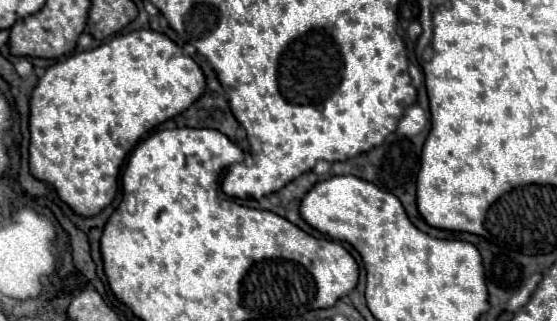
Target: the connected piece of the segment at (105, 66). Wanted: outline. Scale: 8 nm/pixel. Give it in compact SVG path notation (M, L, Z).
M139 29L127 35L71 55L51 65L39 77L29 99L29 169L37 181L53 185L57 197L77 215L91 217L101 213L117 193L117 177L133 147L157 125L185 111L205 91L205 77L199 65L183 53L169 37Z

